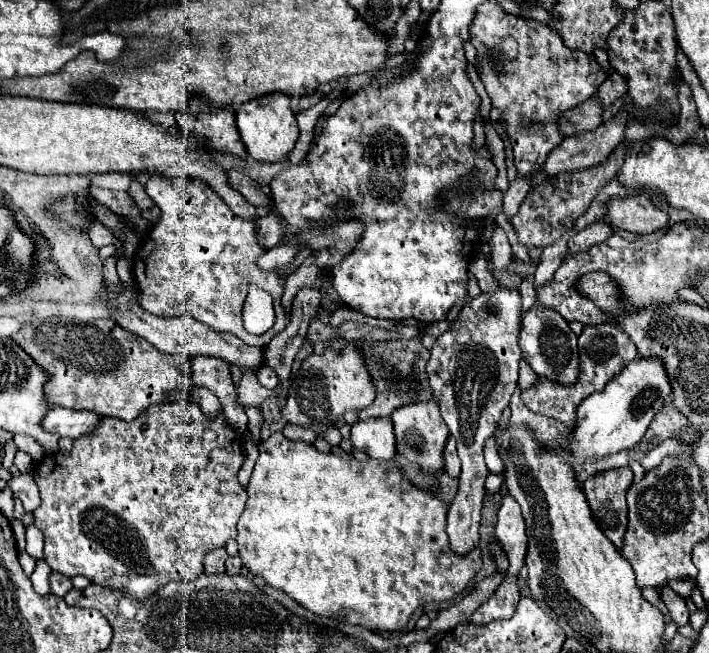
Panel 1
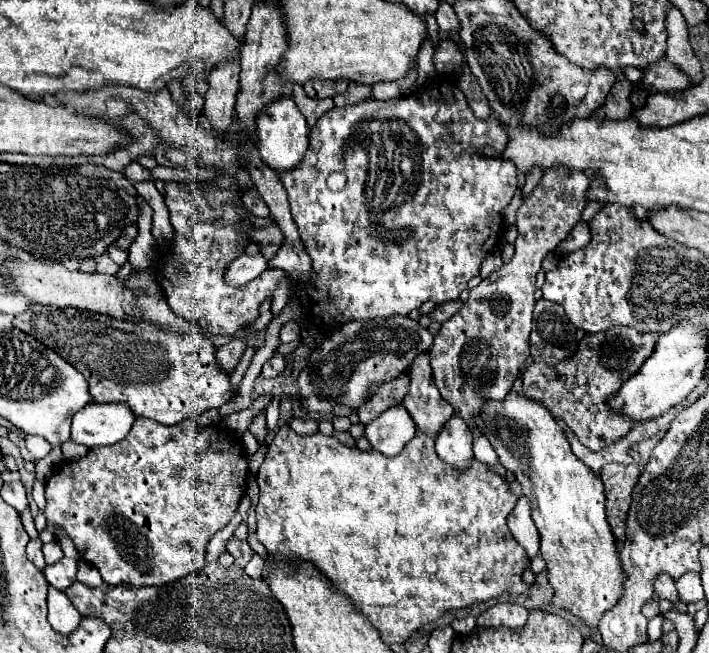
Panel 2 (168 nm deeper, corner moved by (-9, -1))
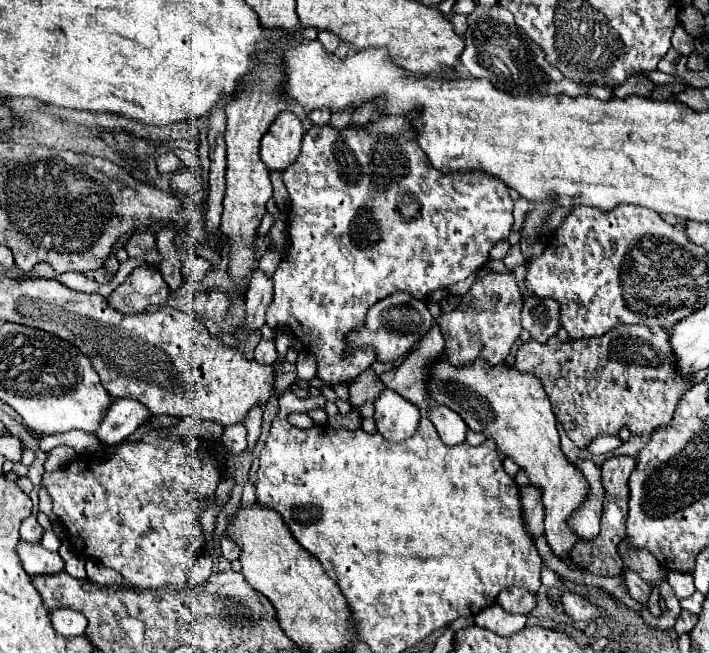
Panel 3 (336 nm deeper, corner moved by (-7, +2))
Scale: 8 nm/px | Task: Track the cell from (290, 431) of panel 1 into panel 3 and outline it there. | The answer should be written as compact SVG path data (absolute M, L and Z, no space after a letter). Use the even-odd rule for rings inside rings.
M292 413L292 415L288 417L288 421L290 421L294 427L298 427L298 429L310 429L310 427L314 425L314 421L312 421L306 413Z

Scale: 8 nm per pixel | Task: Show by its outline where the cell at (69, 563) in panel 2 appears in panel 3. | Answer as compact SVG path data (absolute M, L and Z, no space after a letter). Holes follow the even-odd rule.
M20 541L18 543L18 555L22 557L26 573L30 573L32 577L36 577L36 575L56 575L64 569L64 561L60 559L60 555L42 549L42 545Z

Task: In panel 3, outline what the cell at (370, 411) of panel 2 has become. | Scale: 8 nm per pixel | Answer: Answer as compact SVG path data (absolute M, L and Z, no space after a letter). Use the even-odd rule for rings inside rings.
M368 367L350 385L350 403L352 403L352 407L362 407L366 401L378 399L380 391L384 391L384 389L386 387L380 383L376 371L372 367Z

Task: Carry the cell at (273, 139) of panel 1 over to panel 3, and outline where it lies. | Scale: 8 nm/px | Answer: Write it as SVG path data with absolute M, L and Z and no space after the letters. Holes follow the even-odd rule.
M282 111L262 137L260 157L264 165L270 171L284 171L286 167L294 165L294 161L300 155L302 137L304 137L302 121L294 113Z

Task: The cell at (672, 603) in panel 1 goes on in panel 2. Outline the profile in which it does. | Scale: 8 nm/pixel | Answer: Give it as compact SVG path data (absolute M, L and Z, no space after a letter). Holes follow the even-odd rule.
M666 572L656 576L656 580L654 580L654 594L658 598L666 598L670 602L678 602L678 592L676 592L674 580Z

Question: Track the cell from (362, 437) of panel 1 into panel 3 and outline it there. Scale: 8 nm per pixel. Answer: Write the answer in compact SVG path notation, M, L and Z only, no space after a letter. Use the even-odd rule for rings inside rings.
M384 389L378 401L374 401L376 431L392 443L400 443L414 435L420 419L420 411L392 389Z

